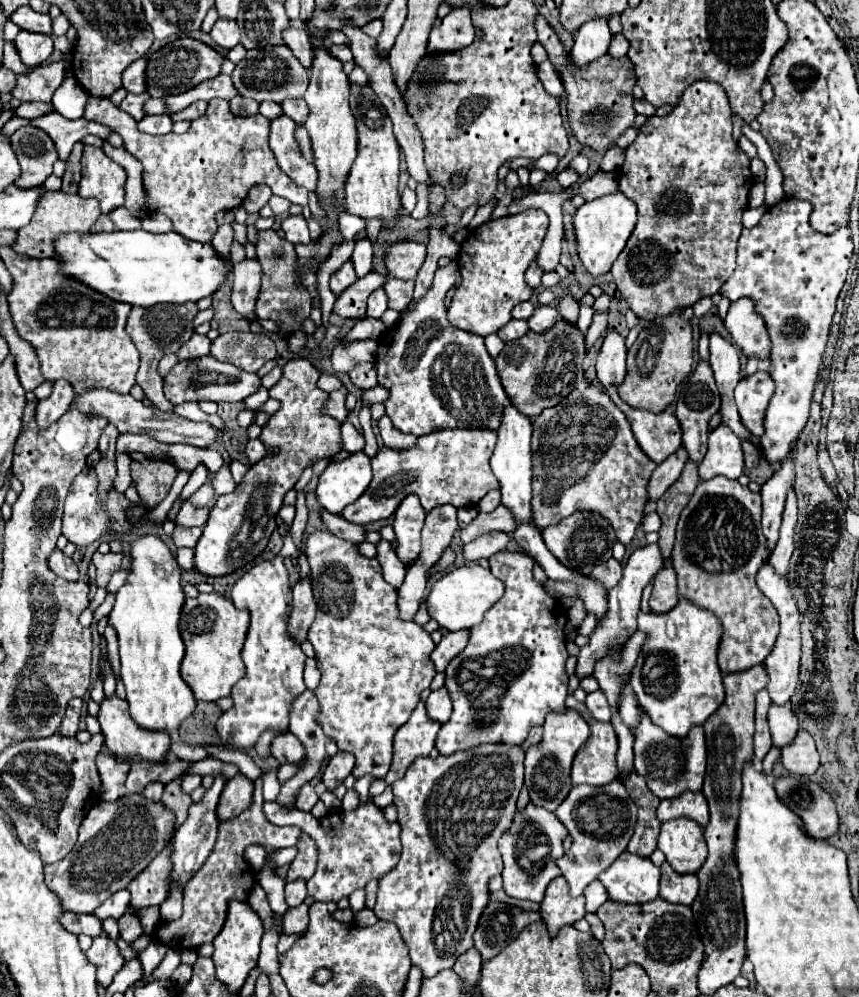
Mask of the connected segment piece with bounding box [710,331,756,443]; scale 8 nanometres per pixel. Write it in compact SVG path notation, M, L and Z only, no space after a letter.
M716 331L710 333L710 365L712 365L714 379L722 397L722 407L720 407L722 423L728 425L738 437L746 437L756 443L750 431L746 431L746 427L742 425L738 409L736 409L736 401L734 401L734 387L742 379L738 349L734 347L734 343L724 339Z

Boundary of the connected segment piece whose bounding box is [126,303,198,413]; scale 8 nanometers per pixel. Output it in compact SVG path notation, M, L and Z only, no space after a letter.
M196 303L186 305L154 305L154 309L134 309L128 315L126 333L134 341L136 349L140 351L140 369L138 369L138 385L142 387L144 395L152 401L156 409L164 409L166 413L172 413L174 407L166 403L166 397L162 393L162 377L158 375L158 361L168 355L176 353L184 341L188 341L194 333L192 319L198 313Z

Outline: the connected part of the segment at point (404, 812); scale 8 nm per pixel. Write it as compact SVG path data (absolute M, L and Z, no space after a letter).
M480 745L448 757L418 757L408 767L406 775L392 785L398 823L402 827L402 857L394 869L378 879L378 901L374 913L378 919L398 925L402 939L410 949L410 959L422 969L424 977L450 969L464 951L474 947L472 935L488 903L488 881L502 873L498 839L506 829L510 829L516 813L518 793L524 783L522 763L522 747Z

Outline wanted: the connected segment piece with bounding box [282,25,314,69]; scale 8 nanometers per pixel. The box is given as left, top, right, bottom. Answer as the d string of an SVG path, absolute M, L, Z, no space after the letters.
M292 25L292 27L286 29L286 33L282 33L282 35L284 35L286 45L292 49L292 53L294 53L294 55L302 61L302 65L306 65L306 69L308 69L310 63L312 63L314 53L312 53L312 43L310 43L304 27L294 27L294 25Z

